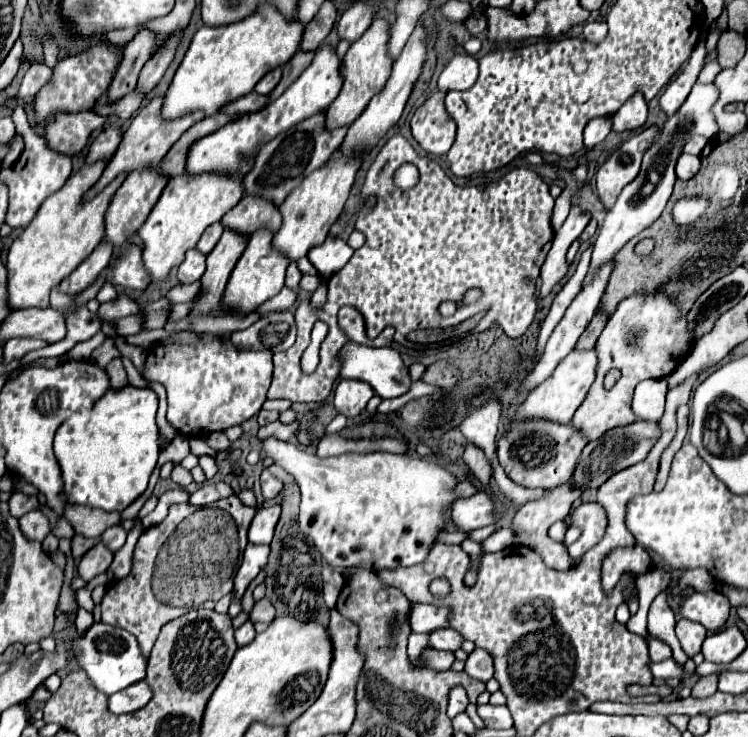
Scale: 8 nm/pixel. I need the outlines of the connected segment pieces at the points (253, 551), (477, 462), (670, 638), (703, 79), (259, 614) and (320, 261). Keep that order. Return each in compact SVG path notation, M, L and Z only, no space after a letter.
M248 543L244 555L242 555L242 565L236 573L236 579L234 579L234 597L232 597L232 603L230 603L228 609L228 615L230 617L236 617L240 611L242 611L242 595L244 591L248 589L248 585L254 581L254 577L260 573L260 569L268 563L268 553L270 553L270 547L268 545L252 545Z
M468 443L466 451L464 451L464 461L466 461L468 469L474 473L474 477L478 479L478 483L488 485L488 481L492 477L492 467L488 465L488 459L484 457L484 451L476 449L476 445Z
M660 593L652 605L650 605L650 613L648 613L648 631L654 639L664 641L670 649L672 649L672 659L678 665L684 665L688 661L688 657L682 653L682 647L674 635L674 625L676 625L676 617L670 611L668 603L666 603L666 595Z
M716 59L707 62L700 72L697 82L702 84L711 83L721 70L722 68Z
M268 599L258 601L256 607L254 607L254 611L252 611L252 615L250 615L250 619L252 619L254 623L256 623L256 621L270 623L274 617L276 617L276 609L274 609L274 605L272 605Z
M328 235L328 239L322 245L316 245L308 251L308 259L318 269L320 275L332 277L348 263L352 253L354 249L346 241L342 241L340 237Z

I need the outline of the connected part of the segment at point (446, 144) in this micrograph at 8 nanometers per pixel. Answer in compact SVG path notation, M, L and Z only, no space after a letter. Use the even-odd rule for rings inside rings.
M435 92L410 121L410 129L418 145L430 155L446 155L456 137L456 123L445 107L445 93Z

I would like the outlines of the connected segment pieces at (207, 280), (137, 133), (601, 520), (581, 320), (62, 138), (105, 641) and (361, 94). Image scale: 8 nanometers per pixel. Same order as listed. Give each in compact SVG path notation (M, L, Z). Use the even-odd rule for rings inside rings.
M224 229L218 245L212 249L210 255L206 255L206 273L202 277L204 291L194 301L192 315L208 315L220 303L228 277L242 257L246 245L248 241L244 241L244 237L236 237L232 229Z
M154 97L144 109L140 109L140 111L132 117L130 127L124 131L122 143L118 145L114 157L110 159L108 167L104 169L100 181L88 191L88 197L100 193L100 191L102 191L118 173L122 173L122 171L128 173L128 171L134 171L134 169L140 169L140 167L148 167L148 165L156 167L156 165L162 161L162 157L170 151L170 147L180 139L180 135L182 135L184 131L188 131L194 123L198 123L200 119L206 117L204 113L190 113L190 115L184 115L184 117L178 117L178 119L172 119L172 121L164 121L164 119L160 119L162 101L164 101L164 97Z
M582 503L570 517L574 525L582 529L582 535L574 545L568 545L568 555L572 559L580 559L590 547L594 547L604 537L608 521L604 509L598 503Z
M608 261L608 265L602 265L602 267L598 269L598 273L594 275L594 279L592 279L588 285L584 285L584 289L574 297L574 301L572 301L570 307L566 309L562 321L560 321L560 323L556 325L556 329L552 331L552 335L550 335L550 339L548 339L548 343L546 343L546 349L544 349L544 355L542 355L540 363L538 363L536 369L526 377L522 389L532 391L532 389L534 389L536 385L540 385L544 379L548 379L548 377L552 375L552 371L556 369L556 365L574 349L578 337L582 335L582 331L586 329L586 325L592 321L594 313L598 311L598 305L600 305L600 299L602 299L602 295L604 295L604 291L606 291L606 283L608 283L608 279L610 279L612 269L614 269L614 261Z
M58 113L44 127L44 139L48 147L56 153L66 153L68 157L78 155L86 145L94 129L102 127L106 117L84 113Z
M94 623L92 629L88 629L88 633L84 637L78 637L74 625L70 625L64 633L70 633L70 643L74 647L76 663L88 673L92 683L106 695L112 695L120 689L126 689L132 683L146 679L148 659L142 655L142 649L140 649L136 637L130 635L128 631L106 625L106 623Z
M374 19L374 23L370 25L370 29L350 45L350 49L344 55L344 85L340 95L334 99L334 103L326 109L326 127L328 129L336 129L342 125L352 125L362 111L366 109L366 105L370 103L370 99L380 93L380 89L386 85L386 79L390 77L390 69L392 69L392 57L388 57L388 33L390 33L390 23L386 19Z

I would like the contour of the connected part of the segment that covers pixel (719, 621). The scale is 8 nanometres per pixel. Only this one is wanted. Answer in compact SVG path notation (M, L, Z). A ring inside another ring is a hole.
M694 591L690 593L678 607L678 615L682 619L690 619L696 621L700 625L704 625L710 633L718 631L730 613L730 603L728 597L720 591Z

